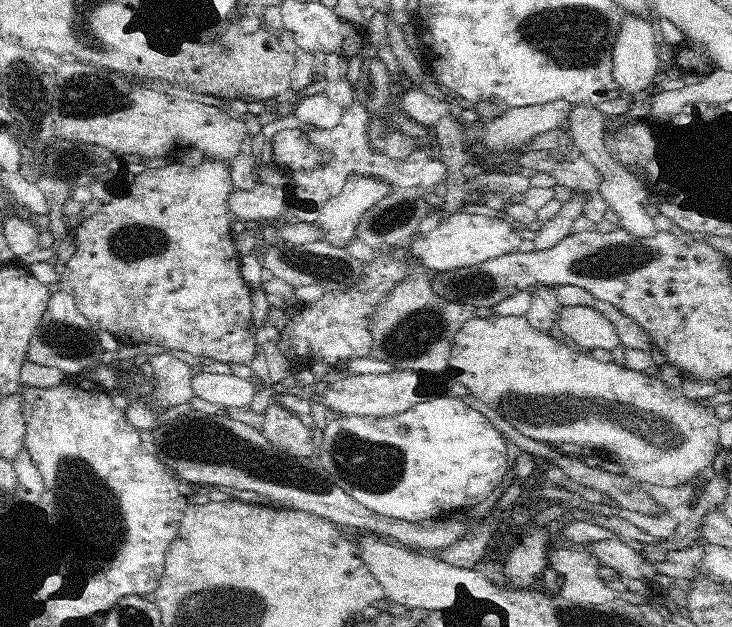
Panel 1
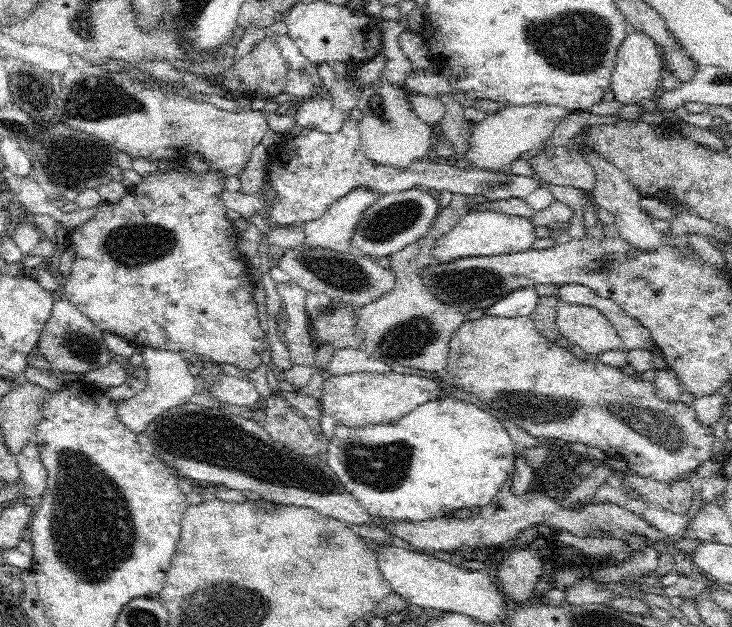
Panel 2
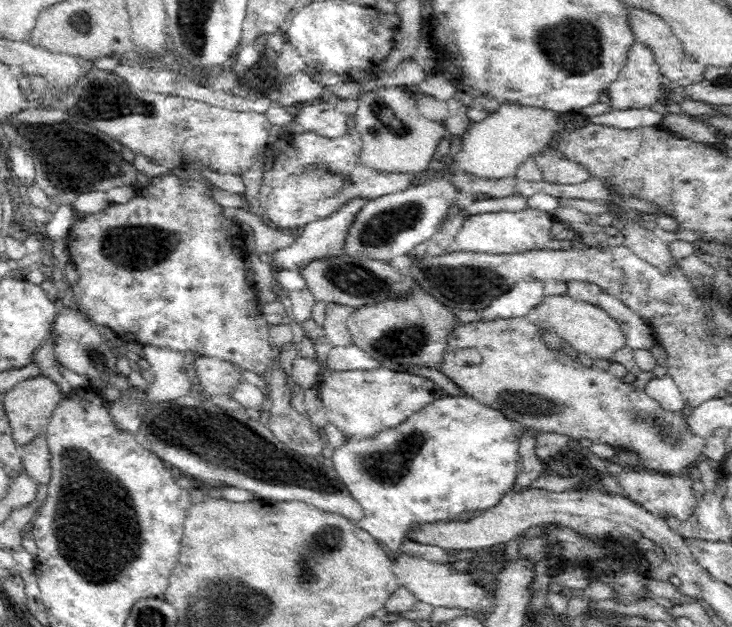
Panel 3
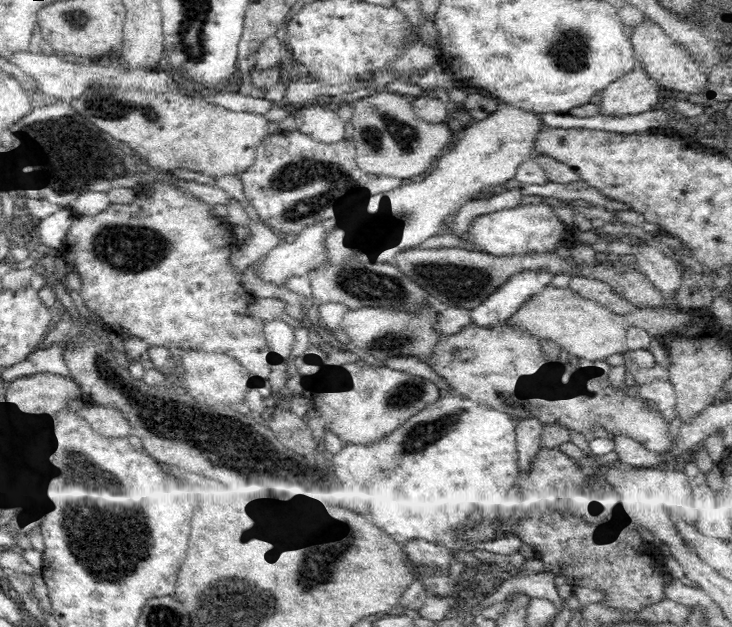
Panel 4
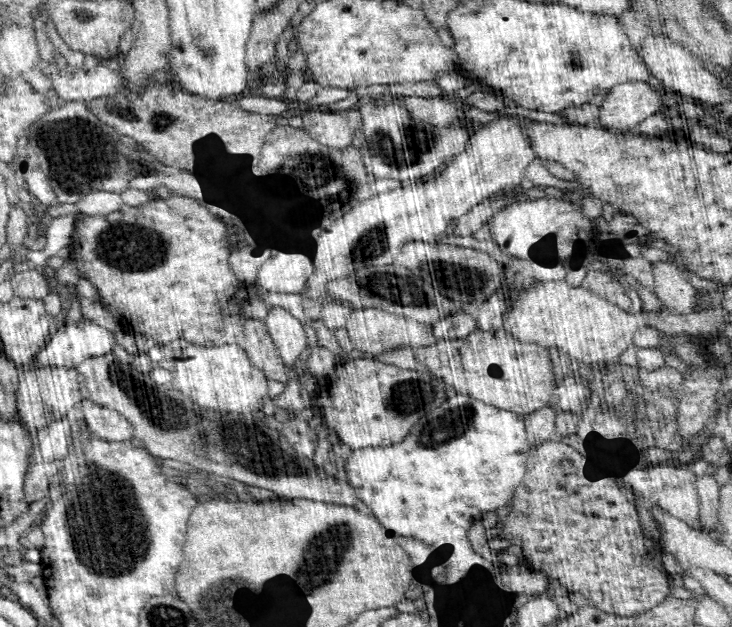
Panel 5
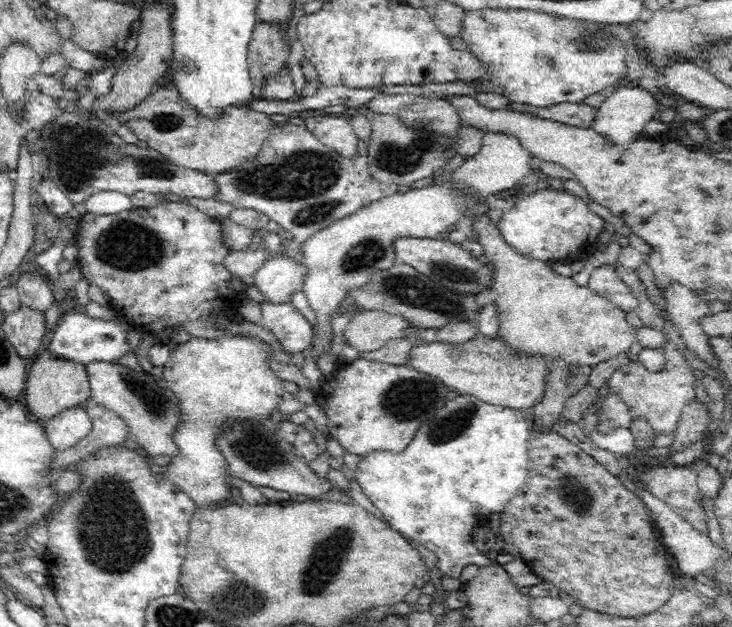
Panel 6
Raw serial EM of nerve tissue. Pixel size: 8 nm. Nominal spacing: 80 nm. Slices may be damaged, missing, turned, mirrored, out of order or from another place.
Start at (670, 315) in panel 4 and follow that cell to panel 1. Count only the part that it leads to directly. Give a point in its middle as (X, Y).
(588, 327)

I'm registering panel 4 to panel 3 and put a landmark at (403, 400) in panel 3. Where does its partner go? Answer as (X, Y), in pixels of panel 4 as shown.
(398, 400)

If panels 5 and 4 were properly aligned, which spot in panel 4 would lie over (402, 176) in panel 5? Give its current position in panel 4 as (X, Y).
(397, 176)

